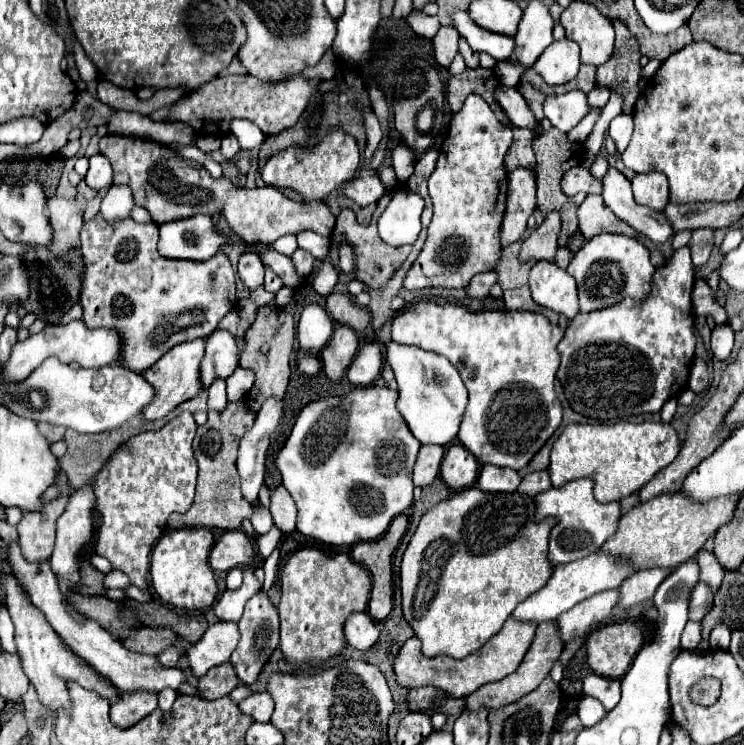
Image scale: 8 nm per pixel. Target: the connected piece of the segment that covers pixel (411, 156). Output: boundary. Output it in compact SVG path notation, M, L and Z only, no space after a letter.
M399 144L399 146L393 150L393 170L395 170L395 174L397 174L397 180L405 182L405 180L411 176L413 164L415 164L415 152L409 150L407 146Z

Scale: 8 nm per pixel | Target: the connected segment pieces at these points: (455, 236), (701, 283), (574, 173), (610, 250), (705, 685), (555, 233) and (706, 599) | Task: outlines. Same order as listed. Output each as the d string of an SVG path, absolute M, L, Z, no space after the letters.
M469 96L459 112L453 114L449 132L441 144L439 160L429 176L429 196L433 202L433 220L429 224L429 234L425 246L413 266L409 268L403 286L407 290L419 288L467 288L471 278L479 272L493 270L503 256L501 246L501 222L505 212L505 190L503 180L507 180L505 154L513 142L511 128L501 124L489 104L481 96Z
M697 280L695 288L693 288L693 310L695 316L703 316L703 318L713 318L715 324L723 324L727 320L725 308L715 300L713 290L707 286L705 280Z
M575 166L575 168L569 168L561 180L561 188L567 196L575 196L579 192L583 194L599 194L601 192L601 184L599 184L599 178L593 178L589 174L589 170L581 168L581 166Z
M599 234L573 256L567 272L577 280L579 312L593 312L609 308L623 298L645 300L651 294L655 266L651 264L649 250L639 240L623 234Z
M705 678L693 686L690 698L702 706L711 706L718 700L720 690L721 685L716 678Z
M549 212L541 226L537 226L531 236L523 242L521 258L533 260L553 260L557 252L557 238L561 232L561 216L559 212Z
M699 582L695 586L695 592L691 594L691 608L689 608L689 620L703 620L703 616L709 612L711 606L711 586L705 582Z

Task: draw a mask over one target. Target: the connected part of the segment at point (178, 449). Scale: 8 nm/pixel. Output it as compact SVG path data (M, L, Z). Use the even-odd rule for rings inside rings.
M183 412L177 418L169 420L163 428L141 432L127 442L123 442L103 464L103 468L95 476L95 512L97 512L97 530L95 530L95 552L105 556L115 570L121 570L129 576L131 584L139 590L149 590L147 574L149 560L155 542L161 538L167 518L173 513L185 513L193 502L195 486L197 486L197 462L191 450L191 442L195 438L197 424L191 412Z

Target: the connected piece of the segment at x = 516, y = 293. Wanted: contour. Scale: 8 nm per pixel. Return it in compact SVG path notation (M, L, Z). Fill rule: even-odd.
M527 286L513 288L513 290L505 290L503 300L505 300L507 310L529 310L529 312L539 312L539 314L545 314L551 322L557 322L557 314L555 314L553 310L547 310L547 308L543 308L543 306L539 306L539 304L533 302L531 292L529 292Z

